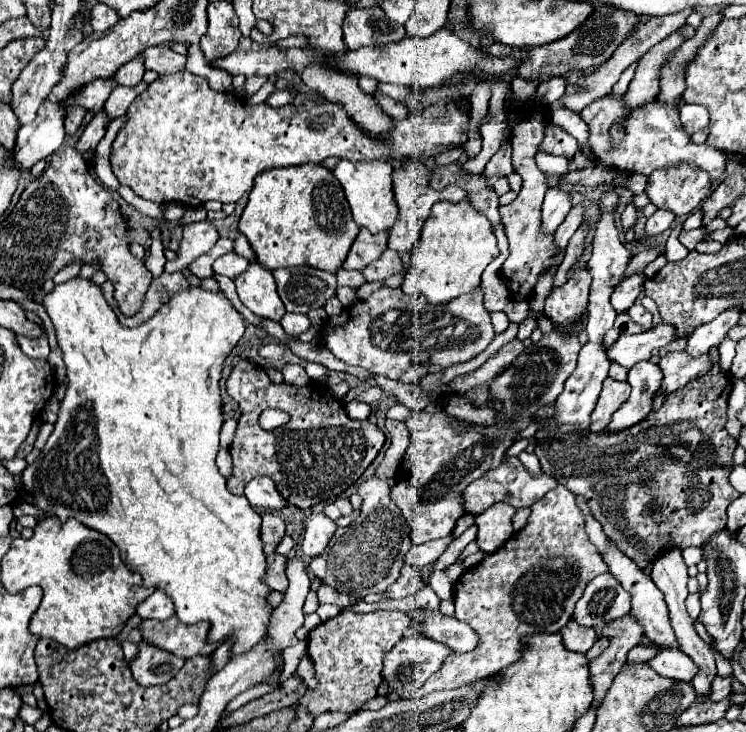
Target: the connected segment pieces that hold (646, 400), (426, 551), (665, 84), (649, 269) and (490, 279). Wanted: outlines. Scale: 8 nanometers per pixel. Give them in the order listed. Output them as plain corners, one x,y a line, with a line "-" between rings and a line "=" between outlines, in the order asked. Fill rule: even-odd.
640,362
638,366
630,368
628,384
632,386
632,394
622,404
622,408
614,412
606,432
616,434
626,430
628,426
636,426
638,422
646,420
648,414
652,412
652,398
660,386
660,380
662,372
652,362
=
446,536
446,538
438,538
438,540
430,540
422,546
412,546
412,550
406,554
406,562
416,566
418,570
422,570
424,566
430,566
438,560
438,556
448,548
448,544
454,540
454,536
=
712,14
706,16
700,24
700,28
696,28
696,34
692,38
688,38
688,42
684,42
678,48
678,54
672,54
660,74
662,74
662,82
660,82
660,92
656,96
658,102
668,104
668,106
680,106
682,104
682,94
684,94
684,66
692,60
692,56
698,52
698,46
710,36
710,32
716,28
716,24
722,20
720,14
=
662,254
662,256
658,256
654,262
650,262
650,264
644,268
644,274
646,274
648,278
654,278
654,276
656,276
664,266
666,266
666,262
668,262
668,260
666,260
666,256
664,256
664,254
=
498,224
498,228
494,228
494,234
496,234
496,240
498,240
500,253
484,270
480,284
484,293
484,307
489,313
503,311
510,301
510,292
496,273
508,258
508,240
506,240
502,224

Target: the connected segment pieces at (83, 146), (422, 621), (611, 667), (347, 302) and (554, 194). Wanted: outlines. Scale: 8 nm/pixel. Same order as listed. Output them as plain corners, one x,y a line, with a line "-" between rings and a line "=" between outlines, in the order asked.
102,108
98,114
94,114
94,118
86,125
82,137
75,145
76,150
84,156
86,152
94,150
98,142
104,137
106,133
106,126
110,116
108,112
=
412,610
410,616
412,616
412,628
416,632
450,646
454,652
474,650
474,646
478,646
478,634
474,634
470,626
456,620
454,616
444,616
440,612
420,614
418,610
=
626,614
620,620
608,622
602,628
602,634
610,638
610,646
594,662
588,664
590,684
594,690
592,706
596,710
600,708
602,698
606,696
618,670
624,666
628,652
642,640
642,628
634,622
634,618
630,614
=
338,288
338,290
336,290
336,296
338,296
338,300
342,302
344,308
352,306
352,304
358,300
356,290
352,290
352,288
=
550,188
546,192
544,206
542,206
542,226
540,226
542,232
554,234
570,210
572,210
570,196
558,188

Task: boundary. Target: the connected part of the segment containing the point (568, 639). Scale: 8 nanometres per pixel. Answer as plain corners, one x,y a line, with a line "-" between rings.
570,620
570,622
560,630
560,634
562,634
562,642
564,642
564,646
566,646
568,650
572,650
572,652
582,652
582,654
588,652
588,650
594,646
596,638
598,638
596,630
578,626
578,622
574,622
574,620

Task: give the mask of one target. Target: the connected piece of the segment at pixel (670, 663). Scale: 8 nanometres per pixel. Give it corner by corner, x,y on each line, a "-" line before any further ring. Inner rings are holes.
662,650
658,656
650,660
650,666
664,678
690,682
698,672
698,666
686,656
682,650

